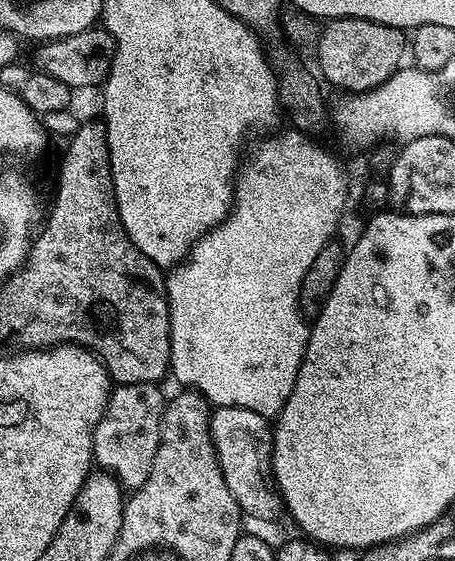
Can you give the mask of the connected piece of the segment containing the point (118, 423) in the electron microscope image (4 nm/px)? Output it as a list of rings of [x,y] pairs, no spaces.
[[[158,383],[153,384],[120,384],[112,387],[111,396],[103,407],[103,416],[97,422],[93,434],[93,460],[102,471],[111,473],[124,489],[134,490],[140,488],[149,478],[153,458],[159,449],[159,435],[163,429],[163,409],[165,395],[159,389]]]

